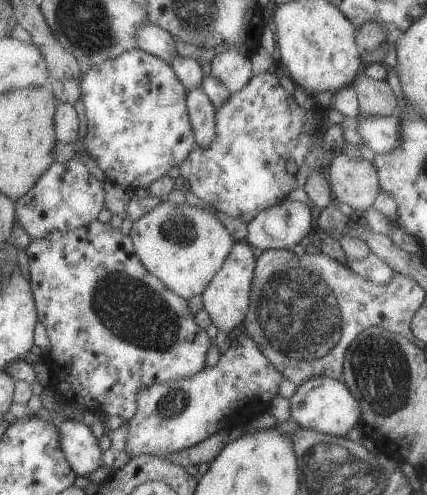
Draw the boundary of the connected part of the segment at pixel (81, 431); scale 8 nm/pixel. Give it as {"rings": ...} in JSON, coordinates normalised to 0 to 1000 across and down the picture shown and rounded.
{"rings":[[[133,851],[143,901],[159,935],[180,960],[206,960],[239,939],[232,887],[192,851]]]}

